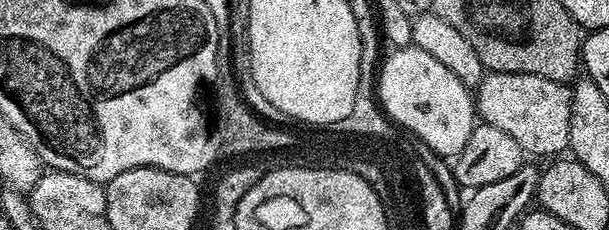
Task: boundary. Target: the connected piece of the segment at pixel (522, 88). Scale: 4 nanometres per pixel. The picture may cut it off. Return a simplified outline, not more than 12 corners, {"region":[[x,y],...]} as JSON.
{"region":[[486,71],[475,112],[522,153],[569,147],[568,83]]}

